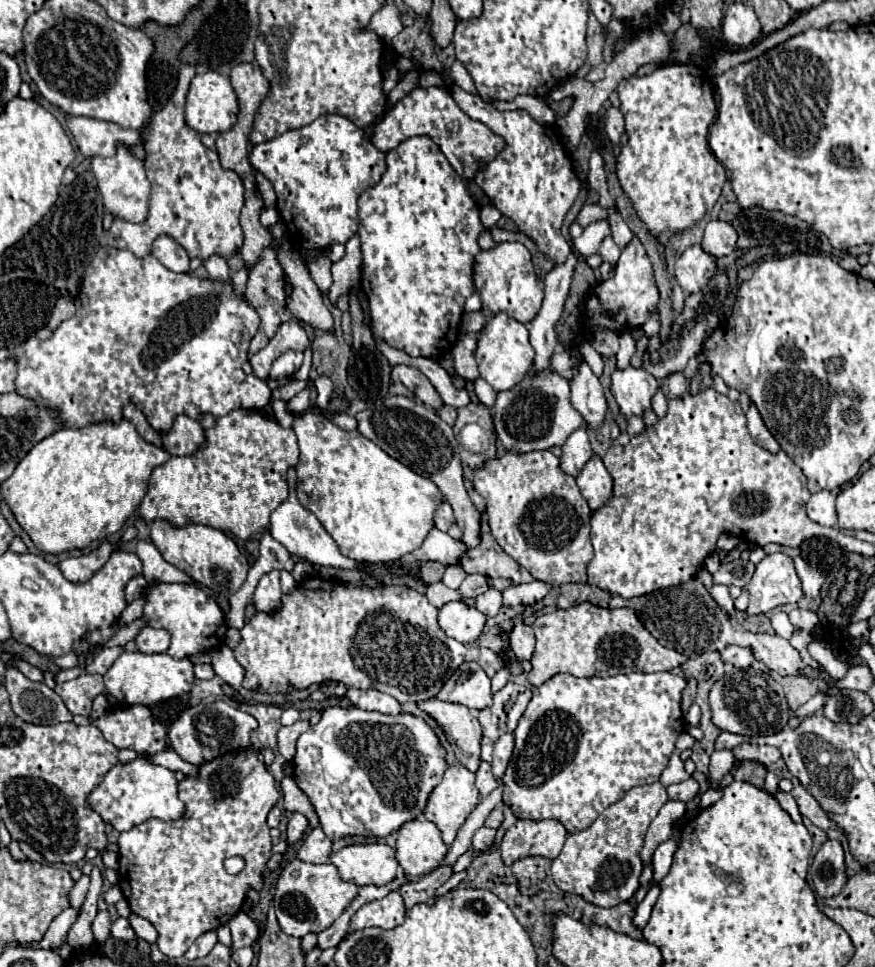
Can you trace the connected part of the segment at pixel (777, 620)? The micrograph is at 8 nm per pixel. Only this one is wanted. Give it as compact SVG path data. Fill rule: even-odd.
M776 612L770 620L772 620L772 626L774 626L776 634L782 636L782 638L786 638L786 640L790 640L792 632L796 632L796 628L792 626L792 622L790 622L790 618L788 618L786 612Z

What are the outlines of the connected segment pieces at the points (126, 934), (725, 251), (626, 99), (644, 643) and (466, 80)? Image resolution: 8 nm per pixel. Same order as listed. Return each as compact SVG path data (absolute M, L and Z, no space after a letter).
M118 918L114 924L112 924L112 936L114 938L120 938L120 940L132 940L136 938L134 930L130 928L130 922L126 918Z
M710 220L706 224L700 246L702 246L704 252L710 252L710 256L720 258L720 256L728 256L728 254L734 252L736 240L738 240L738 234L736 234L736 230L732 228L730 222Z
M672 62L644 78L632 76L622 80L616 90L622 102L620 112L624 114L628 132L628 144L622 146L622 152L616 158L616 176L624 194L630 198L640 220L646 224L652 236L658 238L660 234L678 234L682 230L690 230L706 216L706 212L712 210L720 196L722 184L726 182L726 170L708 146L708 128L716 118L710 76L702 72L698 78L692 74L688 64Z
M576 604L568 610L556 610L538 616L532 624L536 648L528 682L540 686L558 672L572 676L614 676L630 672L662 672L672 670L687 661L686 656L664 648L644 628L632 608L600 608L594 604Z
M456 60L454 64L452 64L452 80L462 88L462 90L466 90L466 92L470 92L470 94L474 94L476 92L476 88L474 88L474 82L472 82L472 78L470 78L470 74L466 72L466 68L464 68L464 64L460 62L460 60Z

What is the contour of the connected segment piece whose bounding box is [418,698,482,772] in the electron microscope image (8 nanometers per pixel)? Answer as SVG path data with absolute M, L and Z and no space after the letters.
M436 698L422 700L418 704L424 712L428 712L446 732L446 738L456 754L456 758L470 770L476 772L480 758L480 740L482 740L482 726L474 718L474 714L462 706L452 702L440 702Z

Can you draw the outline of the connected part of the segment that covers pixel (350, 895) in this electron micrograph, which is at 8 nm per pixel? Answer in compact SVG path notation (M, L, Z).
M292 860L280 874L278 886L274 892L274 910L278 924L284 934L302 938L308 932L322 932L334 924L334 920L348 908L348 904L356 898L358 886L344 882L338 876L334 864L306 864L302 860Z

